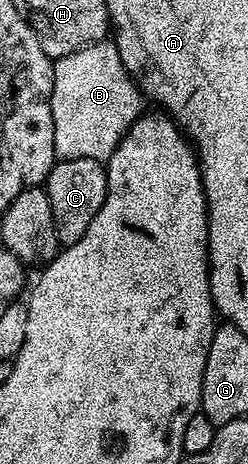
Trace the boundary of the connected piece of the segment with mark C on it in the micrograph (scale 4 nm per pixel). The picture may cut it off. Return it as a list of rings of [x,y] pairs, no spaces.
[[[79,157],[54,162],[44,181],[45,192],[51,201],[51,213],[55,221],[55,233],[62,248],[75,245],[87,233],[87,225],[95,221],[95,213],[103,209],[107,197],[106,164],[100,159]]]

